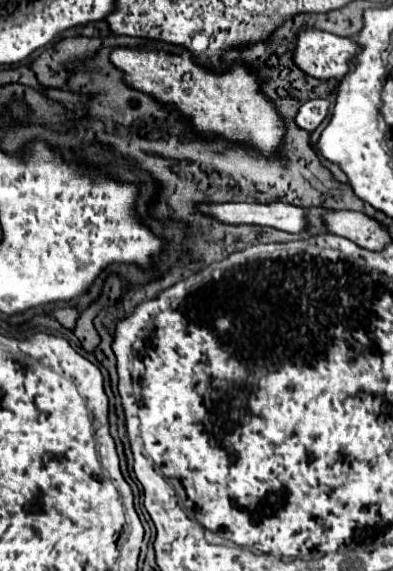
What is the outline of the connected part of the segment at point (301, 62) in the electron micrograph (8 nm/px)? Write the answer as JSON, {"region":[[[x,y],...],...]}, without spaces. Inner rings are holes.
{"region":[[[305,28],[297,34],[293,62],[307,76],[343,78],[349,72],[349,58],[353,54],[357,54],[357,46],[351,38]]]}

